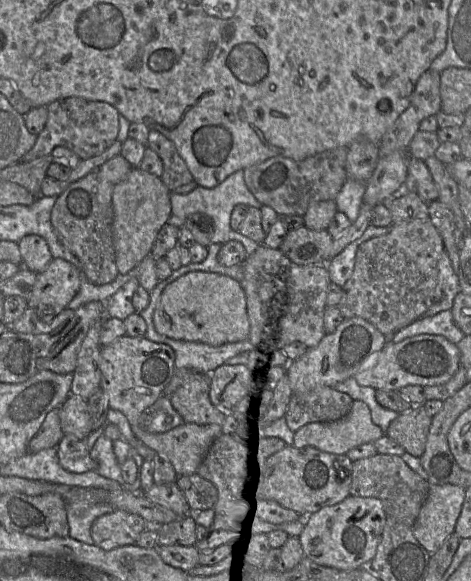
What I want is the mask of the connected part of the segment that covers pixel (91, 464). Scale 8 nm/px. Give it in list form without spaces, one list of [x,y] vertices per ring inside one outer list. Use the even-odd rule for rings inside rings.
[[[63,435],[56,449],[59,464],[68,472],[82,474],[97,468],[97,463],[90,456],[90,450],[83,440]]]

